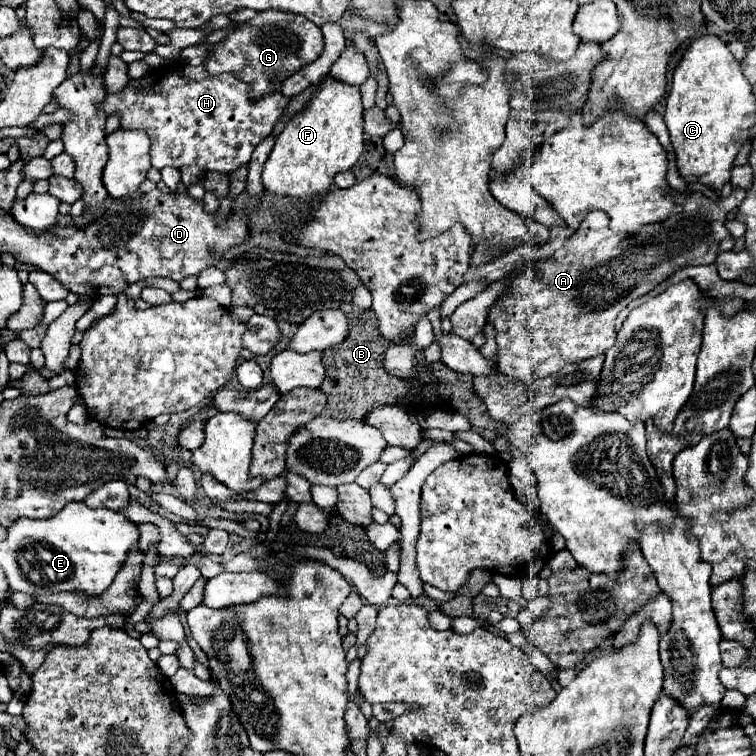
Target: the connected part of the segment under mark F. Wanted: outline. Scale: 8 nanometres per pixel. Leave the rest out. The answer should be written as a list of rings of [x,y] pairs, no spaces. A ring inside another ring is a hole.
[[[325,75],[321,81],[323,81],[323,87],[319,89],[319,93],[313,95],[313,101],[309,103],[309,107],[303,113],[297,113],[285,125],[285,129],[277,137],[277,143],[275,143],[269,159],[263,165],[263,173],[261,173],[263,187],[271,195],[281,195],[291,201],[309,201],[313,197],[325,195],[333,185],[333,177],[341,171],[351,169],[357,163],[357,159],[365,153],[363,105],[361,105],[359,87],[347,85],[329,75]]]

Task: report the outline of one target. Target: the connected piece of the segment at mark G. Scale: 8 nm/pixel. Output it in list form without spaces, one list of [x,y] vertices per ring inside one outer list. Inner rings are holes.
[[[261,11],[255,19],[247,23],[237,23],[237,27],[225,37],[223,43],[213,45],[211,55],[205,65],[209,73],[237,73],[243,81],[253,87],[253,97],[261,97],[269,91],[269,81],[283,81],[293,75],[299,67],[315,61],[323,53],[323,33],[305,17],[293,17],[289,13]]]

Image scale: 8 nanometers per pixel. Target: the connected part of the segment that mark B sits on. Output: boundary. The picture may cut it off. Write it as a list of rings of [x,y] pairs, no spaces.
[[[353,307],[347,315],[349,319],[349,335],[339,345],[329,347],[323,351],[323,365],[325,365],[325,379],[321,383],[321,391],[327,395],[327,405],[323,409],[323,415],[331,415],[333,419],[365,419],[365,415],[383,405],[401,405],[409,403],[411,409],[417,405],[417,409],[431,409],[433,399],[441,399],[441,395],[449,395],[449,407],[461,415],[465,415],[473,427],[483,429],[495,429],[497,421],[493,421],[485,409],[483,399],[473,389],[473,377],[467,373],[457,373],[445,367],[441,361],[437,363],[425,363],[423,353],[417,353],[417,365],[415,373],[409,379],[399,379],[387,373],[383,367],[385,351],[393,345],[407,345],[413,341],[413,333],[405,335],[405,339],[393,343],[385,341],[385,337],[379,333],[377,317],[371,313],[371,309]]]

